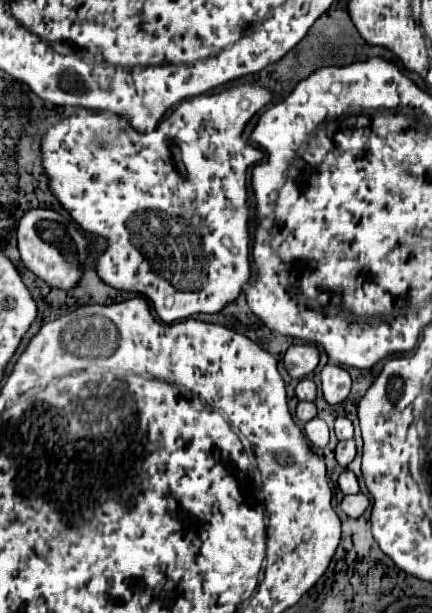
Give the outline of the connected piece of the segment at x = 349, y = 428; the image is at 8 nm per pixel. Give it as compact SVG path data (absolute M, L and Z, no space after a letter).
M336 418L336 424L334 424L334 430L336 430L336 436L338 440L350 440L354 436L354 426L348 418Z

